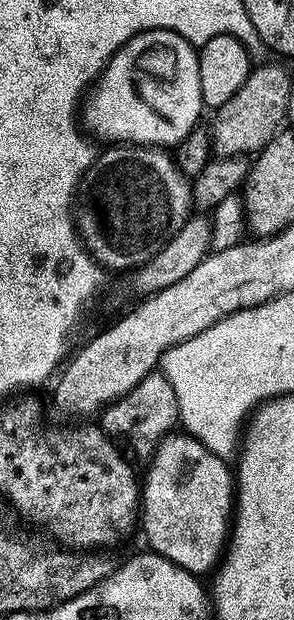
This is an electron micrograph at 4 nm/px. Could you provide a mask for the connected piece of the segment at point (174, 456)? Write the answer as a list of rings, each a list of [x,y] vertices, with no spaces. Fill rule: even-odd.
[[[172,434],[161,441],[146,465],[147,473],[141,476],[141,524],[143,520],[150,551],[196,574],[210,573],[220,563],[233,523],[237,491],[227,464],[224,457],[212,454],[193,436]]]

